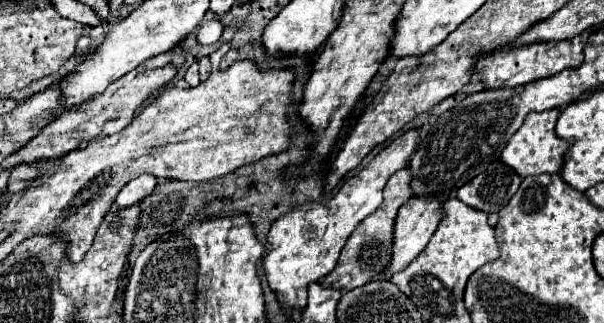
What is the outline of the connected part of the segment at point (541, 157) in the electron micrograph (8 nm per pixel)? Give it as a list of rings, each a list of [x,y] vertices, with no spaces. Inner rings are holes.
[[[545,110],[545,112],[531,112],[525,122],[523,128],[519,128],[511,140],[507,142],[501,160],[505,164],[509,164],[521,178],[533,176],[533,174],[543,174],[543,172],[561,172],[563,168],[563,156],[571,146],[570,142],[559,138],[555,134],[555,122],[559,118],[559,110]]]

